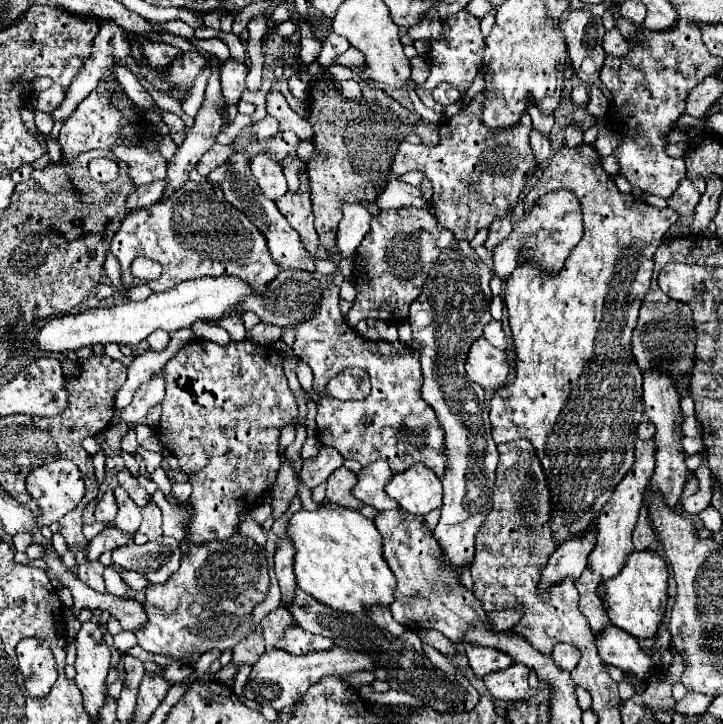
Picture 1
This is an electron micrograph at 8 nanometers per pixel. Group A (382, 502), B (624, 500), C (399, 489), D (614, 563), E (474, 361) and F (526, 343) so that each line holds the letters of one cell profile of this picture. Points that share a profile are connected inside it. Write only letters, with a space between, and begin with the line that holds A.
A
B D
C
E
F

